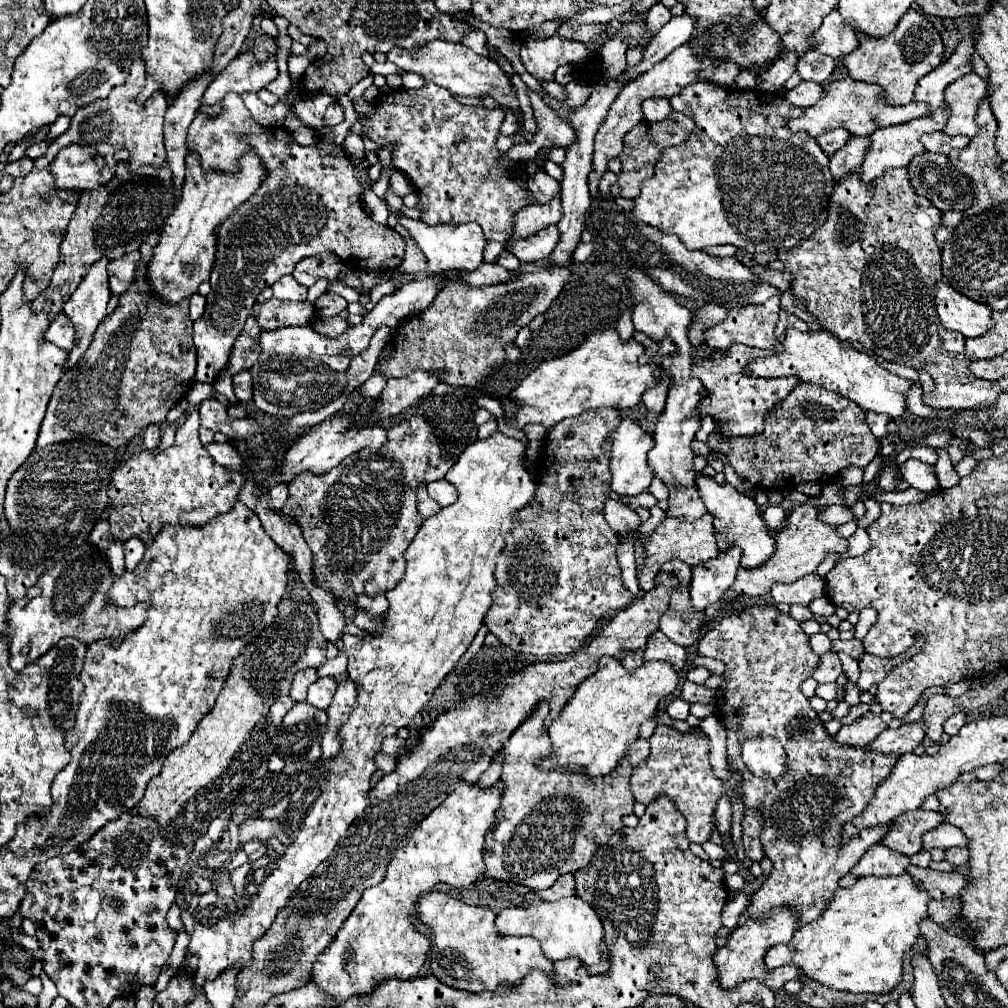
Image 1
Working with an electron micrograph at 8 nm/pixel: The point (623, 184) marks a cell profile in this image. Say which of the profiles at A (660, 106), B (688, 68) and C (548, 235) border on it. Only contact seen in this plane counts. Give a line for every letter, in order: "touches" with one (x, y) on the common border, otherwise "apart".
A: touches (656, 121)
B: touches (624, 136)
C: apart

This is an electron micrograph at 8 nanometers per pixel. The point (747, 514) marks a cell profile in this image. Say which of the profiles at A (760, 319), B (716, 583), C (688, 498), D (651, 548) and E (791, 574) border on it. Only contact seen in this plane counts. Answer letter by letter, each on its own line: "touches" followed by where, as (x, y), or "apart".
A: apart
B: touches (739, 548)
C: touches (700, 498)
D: touches (713, 530)
E: touches (769, 557)

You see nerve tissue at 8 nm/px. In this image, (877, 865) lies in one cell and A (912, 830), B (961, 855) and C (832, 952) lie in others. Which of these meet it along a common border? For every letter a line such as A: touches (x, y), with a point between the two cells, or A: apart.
A: touches (894, 849)
B: apart
C: touches (881, 875)

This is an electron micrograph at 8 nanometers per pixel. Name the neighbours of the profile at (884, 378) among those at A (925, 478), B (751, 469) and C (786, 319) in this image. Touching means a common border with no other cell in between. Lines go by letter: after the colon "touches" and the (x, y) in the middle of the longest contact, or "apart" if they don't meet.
A: apart
B: touches (835, 392)
C: touches (794, 327)

